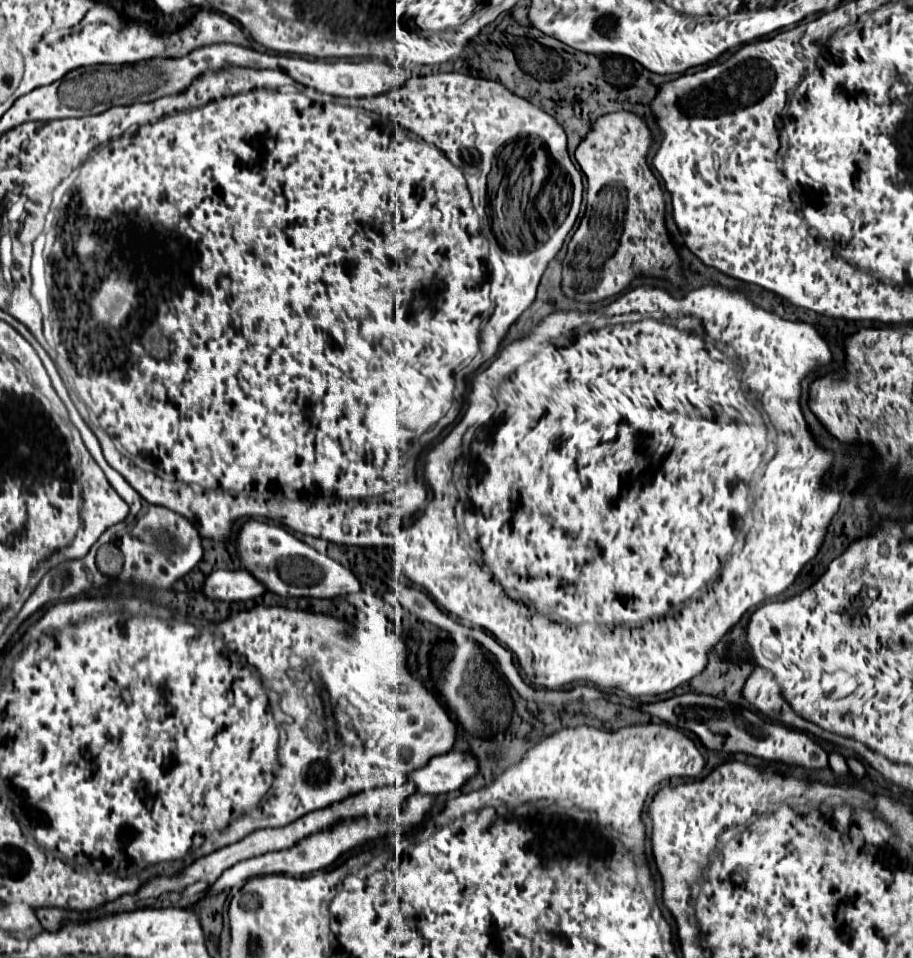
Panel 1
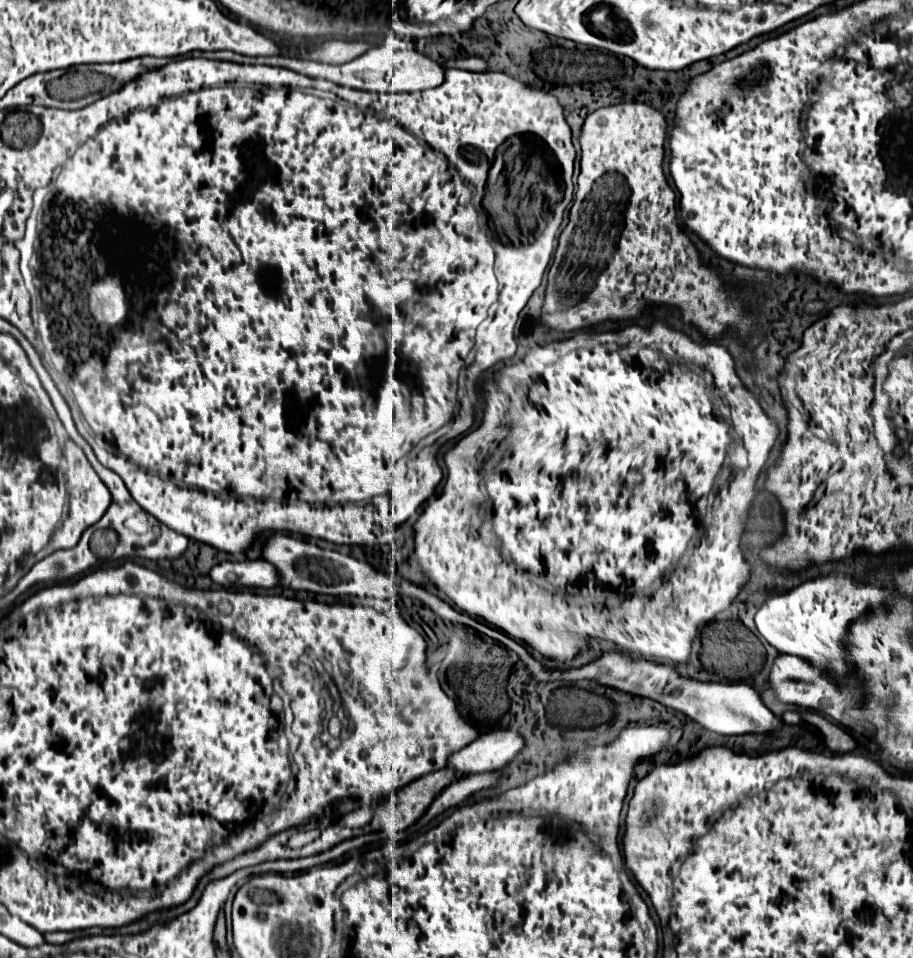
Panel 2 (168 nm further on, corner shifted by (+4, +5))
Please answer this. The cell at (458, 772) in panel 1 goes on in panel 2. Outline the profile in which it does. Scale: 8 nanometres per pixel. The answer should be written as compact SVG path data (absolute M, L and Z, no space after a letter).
M497 728L453 754L447 766L453 768L459 778L477 772L501 770L523 750L523 746L525 740L517 728Z

